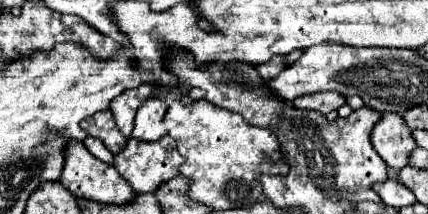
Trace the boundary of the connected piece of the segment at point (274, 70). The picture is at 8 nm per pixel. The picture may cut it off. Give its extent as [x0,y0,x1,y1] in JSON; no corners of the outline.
[255,57,285,81]

